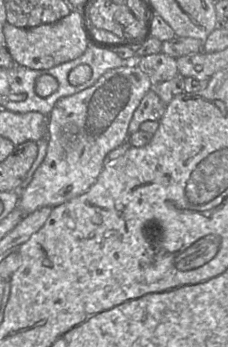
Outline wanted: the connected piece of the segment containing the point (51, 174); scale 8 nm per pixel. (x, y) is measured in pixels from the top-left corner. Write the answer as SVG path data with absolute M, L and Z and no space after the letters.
M136 62L106 71L90 87L70 96L60 98L48 114L47 152L27 187L19 190L18 207L24 215L49 206L56 207L86 192L97 180L107 154L127 141L129 124L141 99L151 89L149 77Z

